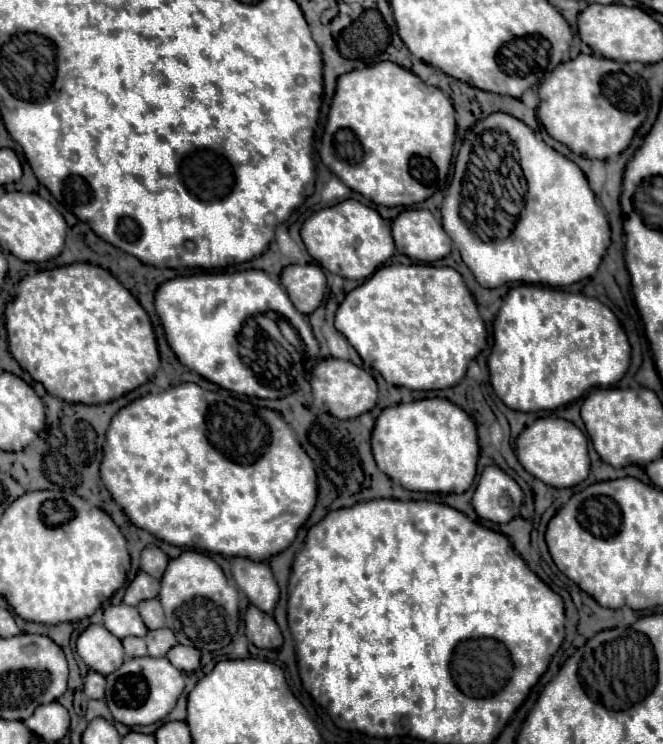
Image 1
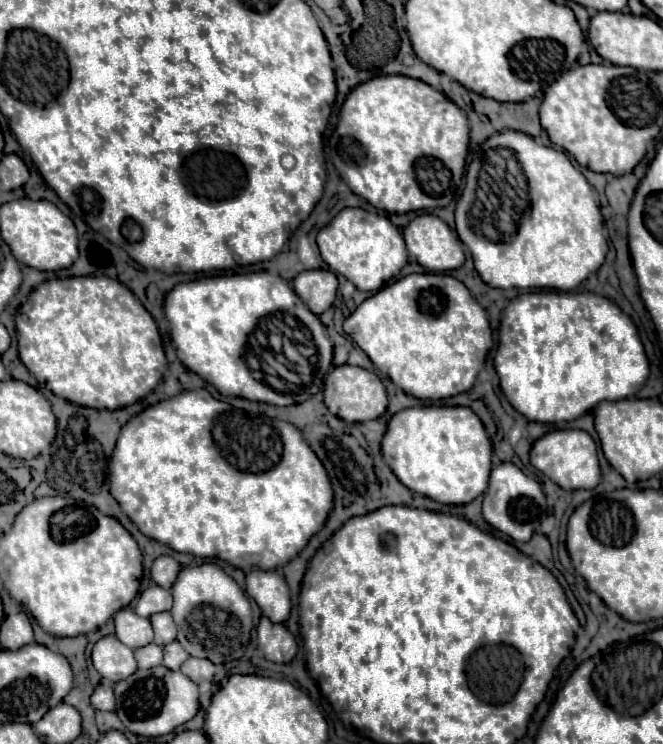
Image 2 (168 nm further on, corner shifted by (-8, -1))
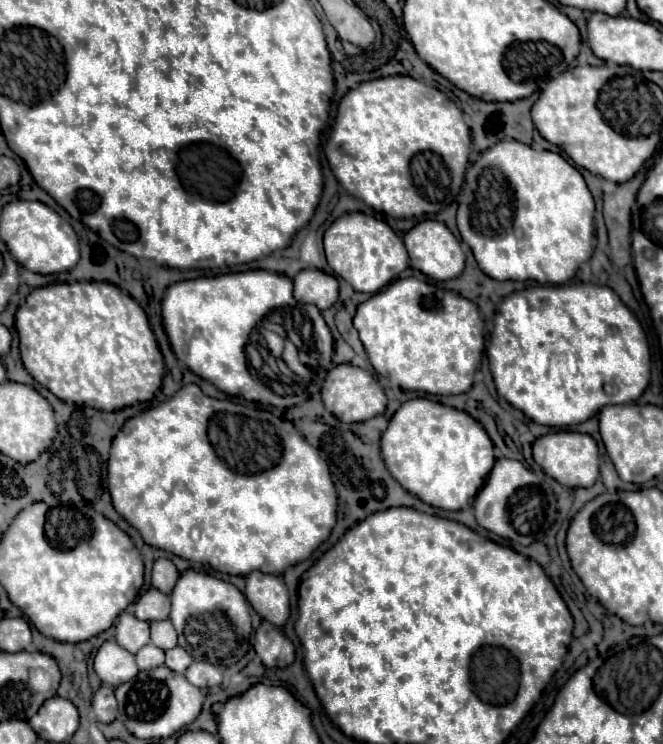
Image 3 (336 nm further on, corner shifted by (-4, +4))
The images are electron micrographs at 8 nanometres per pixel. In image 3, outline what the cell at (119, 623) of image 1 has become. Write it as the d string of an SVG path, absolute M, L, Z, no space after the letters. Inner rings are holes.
M122 612L116 620L116 642L130 654L136 654L150 642L150 624L136 620L130 612Z

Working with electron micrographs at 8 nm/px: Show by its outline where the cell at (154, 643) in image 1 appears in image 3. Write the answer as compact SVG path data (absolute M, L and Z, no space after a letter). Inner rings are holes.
M180 646L166 652L166 666L178 674L184 674L192 662L194 662L192 656L188 656L188 652L184 652L184 648Z

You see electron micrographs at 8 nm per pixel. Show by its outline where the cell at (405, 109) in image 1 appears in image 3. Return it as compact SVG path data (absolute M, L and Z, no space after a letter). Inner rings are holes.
M386 76L360 84L340 100L336 124L324 154L338 182L376 212L384 210L384 214L392 218L438 214L456 200L464 186L464 172L470 156L470 128L458 106L434 86L422 84L410 76Z

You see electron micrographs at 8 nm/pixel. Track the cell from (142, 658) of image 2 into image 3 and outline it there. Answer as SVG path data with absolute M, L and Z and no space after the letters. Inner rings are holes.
M146 644L144 648L140 648L140 652L136 654L136 664L140 670L152 670L164 664L164 652L160 648L156 648L154 644Z

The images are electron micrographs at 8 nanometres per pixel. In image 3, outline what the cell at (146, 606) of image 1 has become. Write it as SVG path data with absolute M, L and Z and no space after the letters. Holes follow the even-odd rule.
M162 620L162 622L152 622L150 624L152 630L152 644L162 648L162 650L170 650L178 646L178 638L176 638L176 630L172 628L170 620Z

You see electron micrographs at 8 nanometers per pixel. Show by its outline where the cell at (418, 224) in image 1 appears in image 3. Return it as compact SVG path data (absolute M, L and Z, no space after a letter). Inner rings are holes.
M424 220L420 224L416 224L406 236L404 236L404 246L410 254L410 266L420 270L422 274L426 274L432 280L438 282L446 282L452 278L458 278L464 270L464 254L462 248L458 244L458 240L454 238L454 234L436 220Z

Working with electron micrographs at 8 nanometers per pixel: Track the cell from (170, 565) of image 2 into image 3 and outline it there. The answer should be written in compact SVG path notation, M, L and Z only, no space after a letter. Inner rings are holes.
M160 558L154 562L154 570L152 570L152 586L164 594L170 594L176 580L178 580L178 570L176 566L168 560L168 558Z

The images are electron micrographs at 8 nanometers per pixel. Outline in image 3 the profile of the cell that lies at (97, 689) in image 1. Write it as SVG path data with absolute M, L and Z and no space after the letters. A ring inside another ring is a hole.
M102 684L92 698L92 710L102 724L112 724L118 718L118 702L114 698L114 688Z

